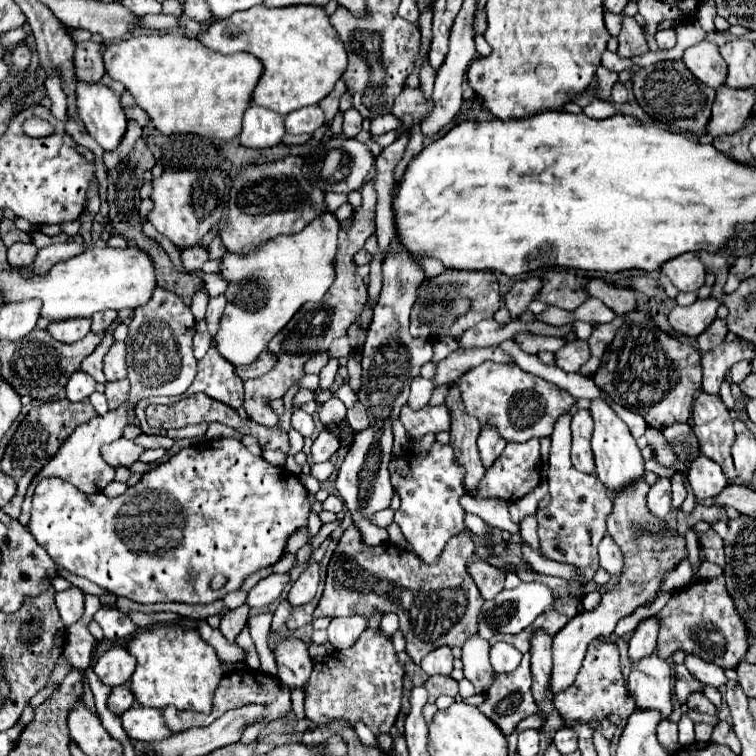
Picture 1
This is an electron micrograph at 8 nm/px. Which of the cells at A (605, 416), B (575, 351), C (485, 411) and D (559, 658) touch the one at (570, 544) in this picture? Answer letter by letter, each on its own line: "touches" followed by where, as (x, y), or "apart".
A: touches (603, 485)
B: apart
C: touches (555, 421)
D: touches (609, 515)

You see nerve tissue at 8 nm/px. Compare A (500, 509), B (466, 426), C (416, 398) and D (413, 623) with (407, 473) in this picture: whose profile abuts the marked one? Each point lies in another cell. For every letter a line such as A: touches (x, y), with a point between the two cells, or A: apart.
A: touches (460, 503)
B: touches (459, 465)
C: apart
D: touches (440, 553)

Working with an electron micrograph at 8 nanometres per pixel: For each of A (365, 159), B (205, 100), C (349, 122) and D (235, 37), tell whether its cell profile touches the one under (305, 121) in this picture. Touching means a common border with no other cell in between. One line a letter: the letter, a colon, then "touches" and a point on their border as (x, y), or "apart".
A: apart
B: apart
C: apart
D: touches (300, 107)

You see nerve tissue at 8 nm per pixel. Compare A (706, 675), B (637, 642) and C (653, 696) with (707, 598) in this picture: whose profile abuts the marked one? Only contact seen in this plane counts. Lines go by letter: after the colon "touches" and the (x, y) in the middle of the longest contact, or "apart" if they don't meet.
A: touches (705, 659)
B: touches (657, 632)
C: touches (659, 656)

